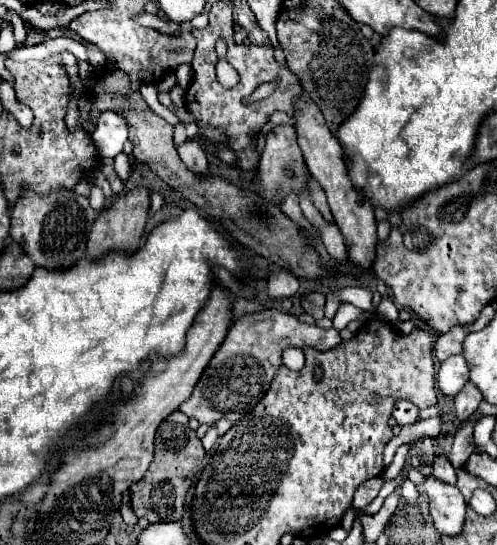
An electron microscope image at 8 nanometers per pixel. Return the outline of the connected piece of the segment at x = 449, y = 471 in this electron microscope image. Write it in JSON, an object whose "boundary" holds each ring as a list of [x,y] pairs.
{"boundary":[[[436,455],[436,459],[434,459],[434,471],[432,471],[432,473],[434,473],[438,479],[456,483],[456,471],[454,471],[452,463],[448,461],[448,457],[444,457],[444,455]]]}

